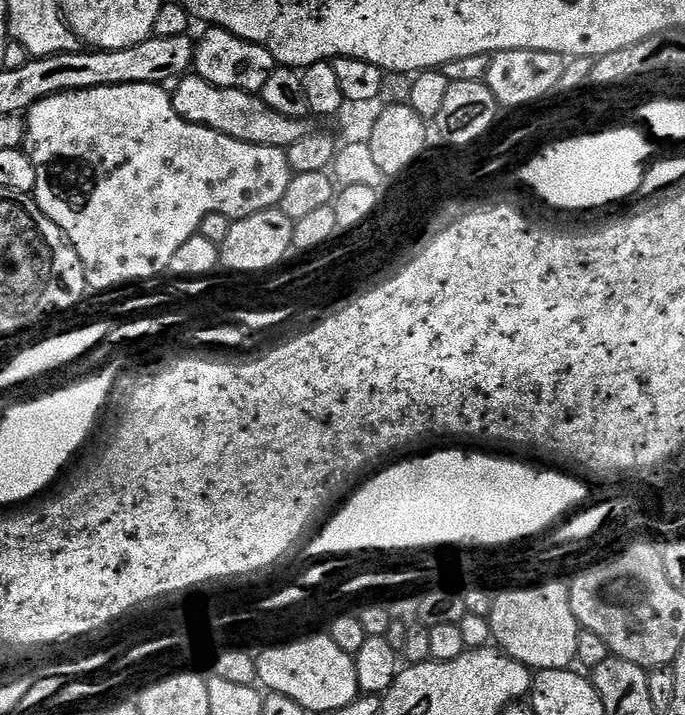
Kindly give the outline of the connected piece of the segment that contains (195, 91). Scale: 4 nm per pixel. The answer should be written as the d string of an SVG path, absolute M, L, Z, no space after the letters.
M195 74L177 79L174 87L170 92L172 105L183 120L206 126L210 130L218 130L230 138L238 138L238 142L287 150L294 146L294 142L301 141L314 130L313 125L307 124L307 119L270 110L270 106L266 106L266 102L255 92L219 88Z

